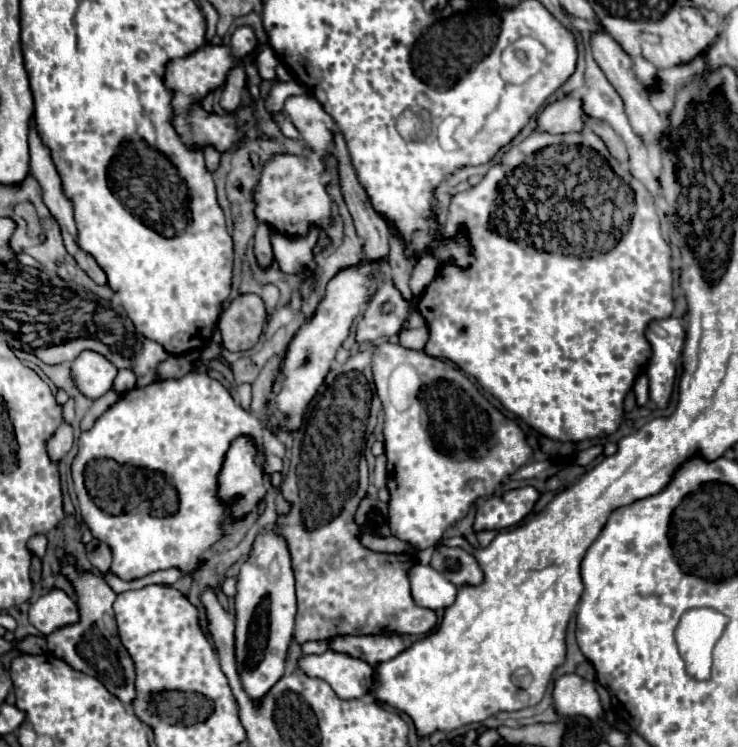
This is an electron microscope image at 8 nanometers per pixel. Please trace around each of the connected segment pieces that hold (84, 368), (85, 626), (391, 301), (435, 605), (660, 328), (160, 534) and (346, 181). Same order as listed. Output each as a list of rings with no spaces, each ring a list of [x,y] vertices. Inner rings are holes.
[[[80,353],[80,357],[72,363],[72,377],[78,391],[88,399],[98,399],[112,389],[114,377],[118,369],[110,365],[100,353]]]
[[[66,553],[62,557],[62,573],[70,579],[74,593],[76,593],[76,605],[80,611],[80,621],[74,625],[66,625],[62,629],[56,629],[46,637],[48,649],[56,655],[62,657],[66,663],[74,665],[74,669],[82,673],[90,673],[92,677],[98,677],[110,693],[114,693],[126,707],[134,699],[134,663],[130,655],[126,653],[124,645],[120,643],[118,629],[116,629],[116,619],[112,611],[112,603],[116,599],[116,593],[108,587],[108,583],[94,573],[82,571],[76,557]]]
[[[386,281],[382,289],[370,301],[364,317],[360,319],[358,329],[356,329],[356,341],[368,343],[368,341],[376,341],[386,335],[394,335],[400,329],[408,313],[412,313],[410,301],[400,297],[392,281]],[[384,303],[390,305],[388,313],[382,311]]]
[[[416,563],[414,569],[410,569],[410,585],[414,601],[434,611],[452,605],[458,593],[458,587],[452,585],[440,571],[422,563]]]
[[[666,317],[666,319],[648,323],[646,339],[652,349],[652,355],[646,367],[646,373],[650,379],[650,399],[658,407],[666,407],[672,395],[676,361],[684,347],[686,331],[680,319]]]
[[[188,373],[180,379],[164,379],[150,383],[146,387],[134,387],[120,395],[120,399],[94,423],[90,431],[84,431],[78,439],[78,453],[72,463],[74,491],[80,503],[82,521],[88,525],[92,535],[106,543],[114,555],[110,571],[124,581],[134,581],[160,569],[176,567],[184,575],[192,575],[202,565],[202,553],[224,537],[222,521],[228,515],[228,503],[218,497],[218,473],[224,465],[224,457],[230,443],[238,437],[252,437],[260,455],[264,455],[262,445],[262,423],[234,403],[228,389],[212,379],[208,373]],[[106,425],[112,425],[112,459],[124,467],[138,467],[146,473],[160,473],[170,479],[178,493],[178,511],[166,517],[152,517],[151,504],[147,499],[132,499],[122,515],[104,513],[88,495],[84,487],[84,467],[92,459],[106,459]]]
[[[334,129],[334,149],[336,149],[336,159],[338,159],[338,177],[340,177],[340,189],[342,189],[342,195],[344,195],[344,201],[348,205],[348,211],[354,219],[354,227],[356,227],[356,233],[358,237],[362,239],[362,247],[364,247],[364,259],[366,261],[386,261],[388,259],[388,225],[386,221],[372,209],[362,185],[358,183],[358,177],[354,173],[354,167],[350,163],[350,157],[348,157],[348,149],[346,149],[346,143],[344,143],[344,137],[338,129]]]

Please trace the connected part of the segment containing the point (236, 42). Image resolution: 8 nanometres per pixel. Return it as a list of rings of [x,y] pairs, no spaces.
[[[248,25],[238,27],[238,29],[232,33],[230,47],[232,47],[234,57],[236,57],[238,61],[242,61],[242,57],[246,57],[248,53],[252,53],[254,47],[256,47],[256,35],[254,35],[254,29],[248,27]]]

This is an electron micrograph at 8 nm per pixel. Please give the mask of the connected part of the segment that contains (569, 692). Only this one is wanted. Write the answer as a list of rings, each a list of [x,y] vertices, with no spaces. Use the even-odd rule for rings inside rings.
[[[570,673],[560,675],[552,689],[552,705],[558,715],[582,715],[590,721],[602,717],[602,705],[592,681]]]

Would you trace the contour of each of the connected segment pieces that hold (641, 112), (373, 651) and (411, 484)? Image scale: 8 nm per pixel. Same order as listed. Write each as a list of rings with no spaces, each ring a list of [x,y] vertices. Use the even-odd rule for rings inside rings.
[[[606,31],[596,33],[596,35],[592,37],[592,53],[594,53],[594,59],[596,59],[596,63],[600,65],[600,69],[606,73],[608,81],[614,85],[614,89],[616,89],[618,95],[622,97],[624,107],[626,107],[626,115],[628,115],[630,125],[634,127],[634,131],[636,131],[642,139],[660,139],[660,137],[662,137],[662,131],[664,131],[664,127],[666,127],[666,123],[660,119],[660,115],[656,113],[656,109],[650,105],[650,99],[648,99],[646,89],[644,89],[644,85],[640,83],[640,79],[638,79],[636,73],[634,73],[630,55],[626,55],[624,49],[622,49]]]
[[[368,635],[368,637],[334,637],[330,647],[340,653],[350,653],[352,657],[362,657],[370,665],[380,665],[394,659],[406,649],[400,635]]]
[[[384,343],[374,351],[372,371],[376,391],[384,407],[390,529],[394,537],[408,541],[414,549],[422,551],[436,545],[450,525],[464,519],[478,497],[492,495],[502,479],[526,465],[532,457],[532,449],[526,443],[526,435],[520,425],[486,401],[458,367],[454,369],[442,359],[428,357],[424,351]],[[402,363],[412,365],[426,387],[426,391],[420,391],[424,393],[424,397],[420,397],[424,401],[418,401],[416,409],[408,407],[400,411],[390,407],[388,379]]]

